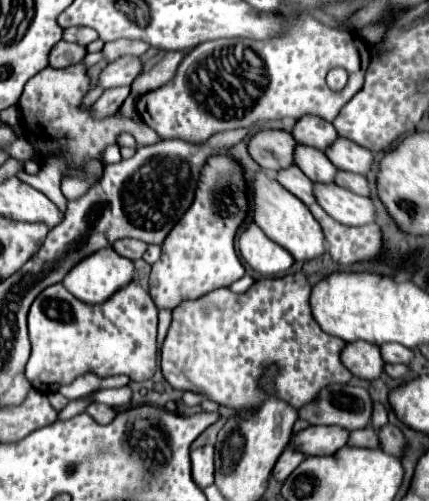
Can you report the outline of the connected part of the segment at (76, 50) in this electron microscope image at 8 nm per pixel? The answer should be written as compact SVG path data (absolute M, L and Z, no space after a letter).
M60 40L50 52L50 66L52 68L66 68L70 64L78 64L84 56L86 56L86 48L84 46Z

